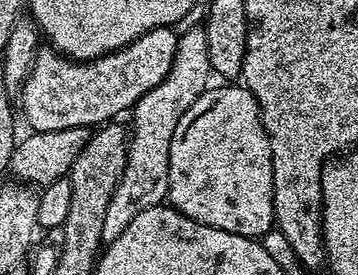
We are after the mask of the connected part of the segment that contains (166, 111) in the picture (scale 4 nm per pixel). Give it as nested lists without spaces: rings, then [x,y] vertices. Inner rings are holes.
[[[205,27],[190,28],[186,33],[183,31],[178,38],[176,58],[172,58],[172,70],[164,74],[164,82],[160,82],[160,86],[152,86],[152,90],[148,90],[148,94],[144,94],[144,98],[140,98],[132,109],[134,128],[132,124],[128,132],[126,165],[112,194],[112,202],[108,202],[108,214],[104,214],[103,241],[120,238],[136,214],[144,214],[144,210],[154,208],[169,197],[168,166],[172,134],[176,134],[176,126],[180,118],[184,118],[188,106],[192,106],[192,102],[196,102],[196,98],[206,92],[211,80]]]

